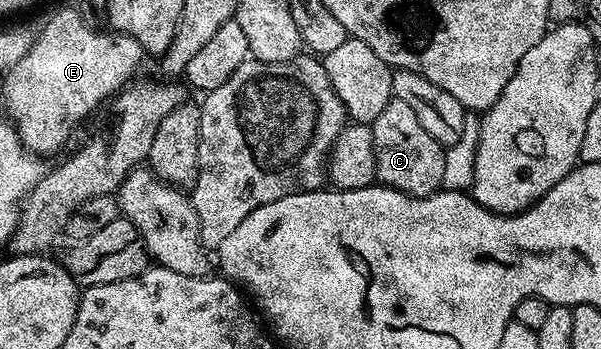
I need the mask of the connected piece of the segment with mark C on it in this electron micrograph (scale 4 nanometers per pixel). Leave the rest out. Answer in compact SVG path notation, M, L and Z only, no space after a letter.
M394 97L381 109L381 117L370 124L375 154L375 178L382 186L423 199L442 188L445 147L418 124L417 116L404 101Z

